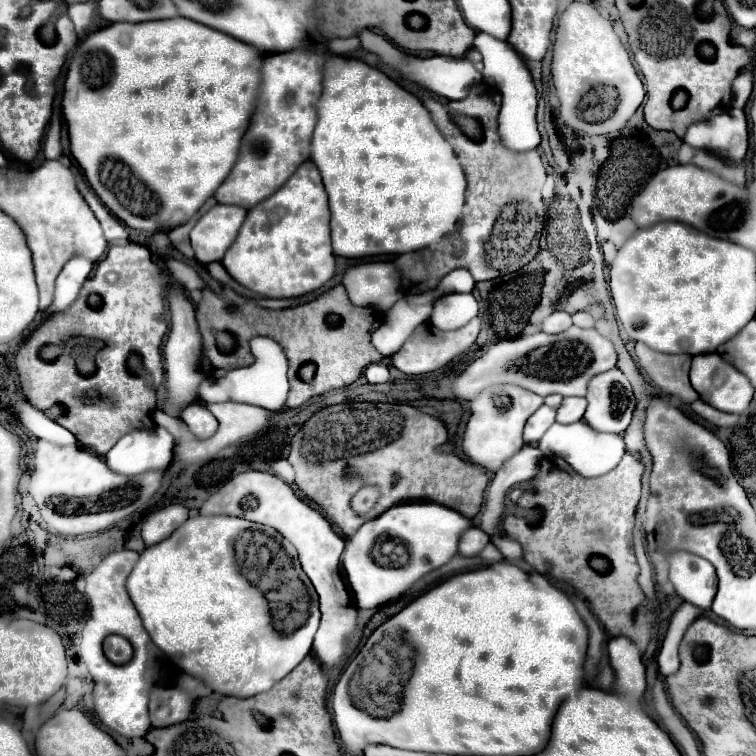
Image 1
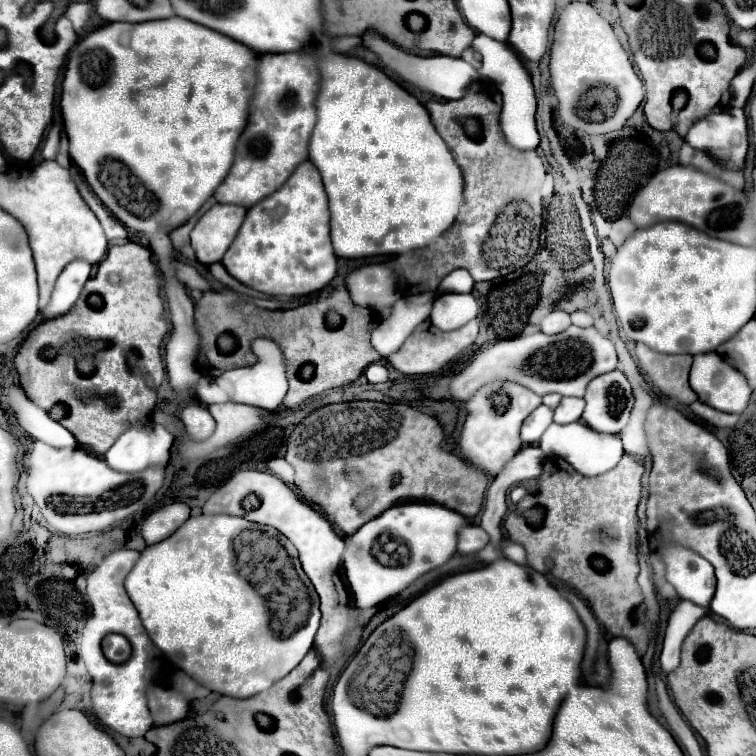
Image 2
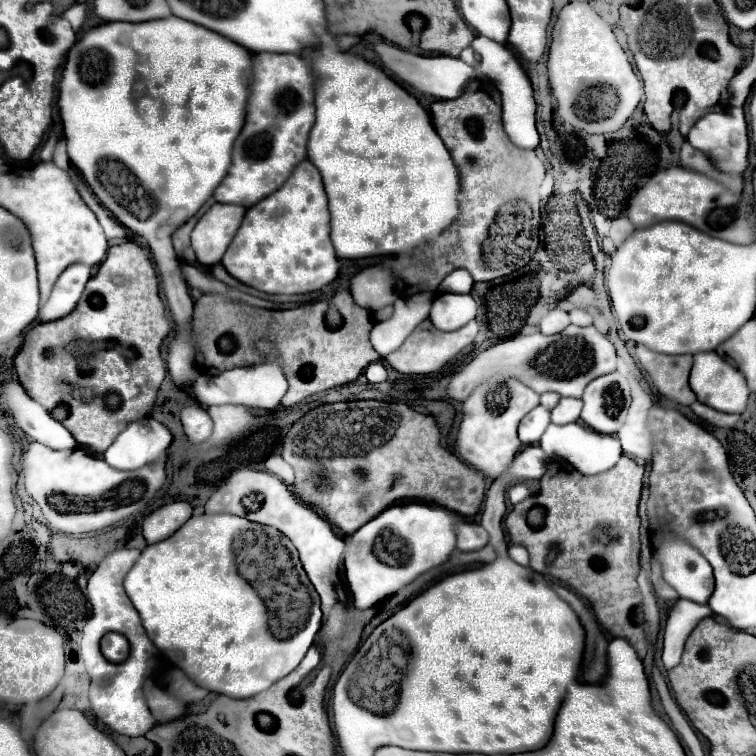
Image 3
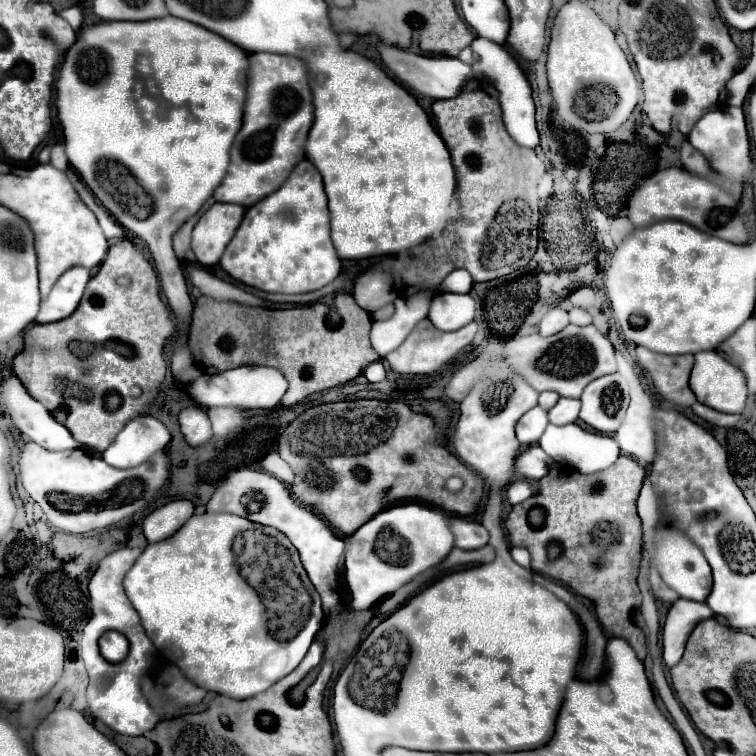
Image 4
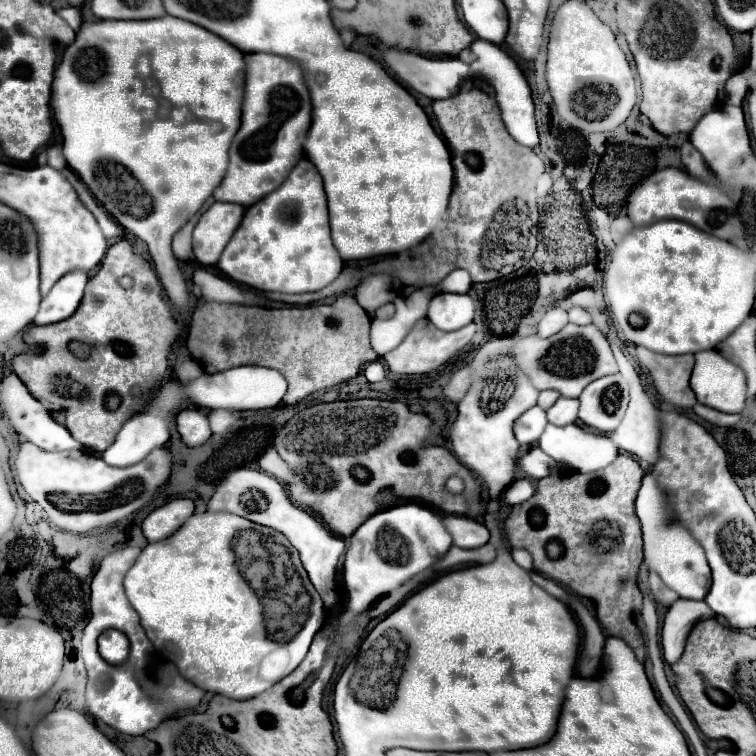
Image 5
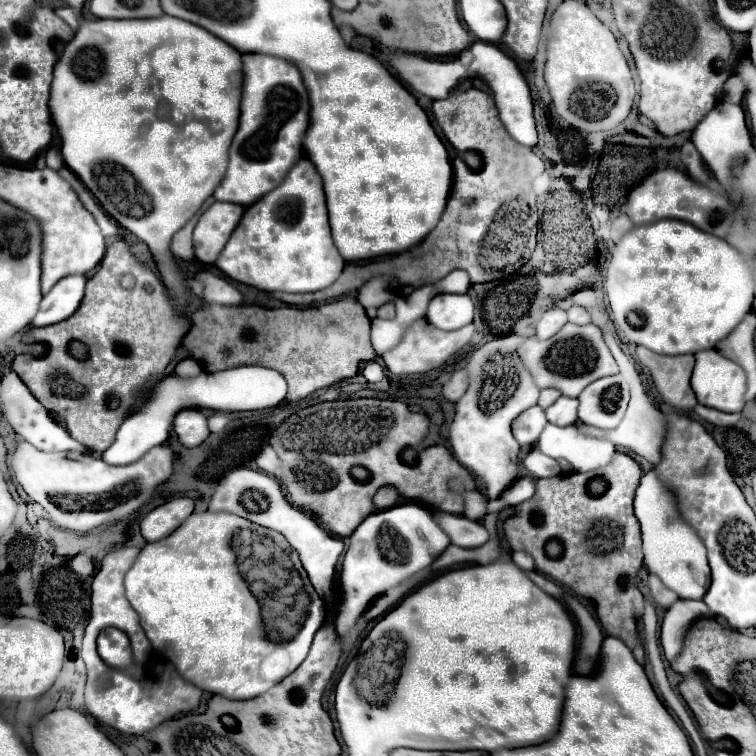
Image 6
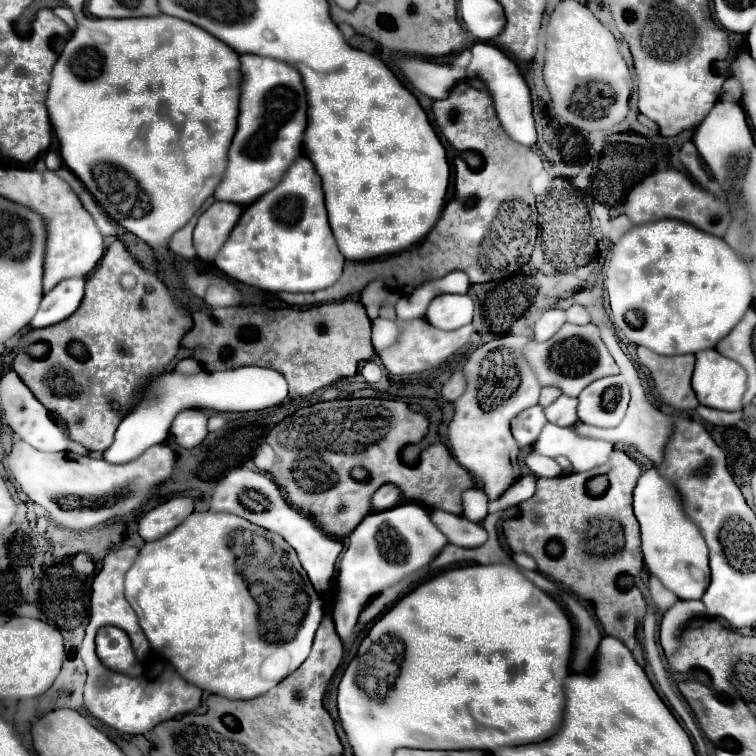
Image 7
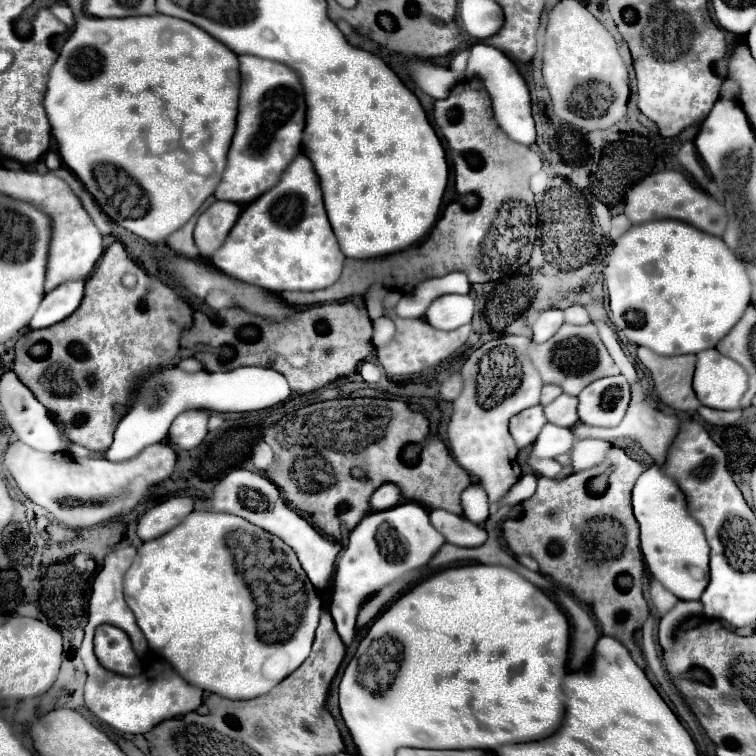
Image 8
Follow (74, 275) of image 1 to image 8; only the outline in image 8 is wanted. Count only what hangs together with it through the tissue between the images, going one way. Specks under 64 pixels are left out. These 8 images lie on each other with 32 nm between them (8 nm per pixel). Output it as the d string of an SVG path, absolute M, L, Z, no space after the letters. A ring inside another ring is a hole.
M70 280L48 292L34 314L30 328L48 328L56 322L68 318L78 306L84 296L84 280Z

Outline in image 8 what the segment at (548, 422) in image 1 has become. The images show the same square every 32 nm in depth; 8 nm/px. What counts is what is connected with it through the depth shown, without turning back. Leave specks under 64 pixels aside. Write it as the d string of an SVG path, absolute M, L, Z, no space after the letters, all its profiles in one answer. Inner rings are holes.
M532 406L528 410L522 410L520 414L516 414L510 420L510 434L516 440L518 448L524 448L524 446L534 444L534 440L540 434L544 424L546 424L546 420L544 420L542 406Z

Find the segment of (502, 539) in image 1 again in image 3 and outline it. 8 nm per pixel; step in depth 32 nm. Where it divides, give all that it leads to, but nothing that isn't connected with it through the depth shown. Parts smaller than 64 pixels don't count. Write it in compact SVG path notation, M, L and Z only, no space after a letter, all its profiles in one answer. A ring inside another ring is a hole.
M512 544L512 546L508 546L508 556L510 556L514 562L518 562L518 564L528 566L528 552L526 552L526 548Z

